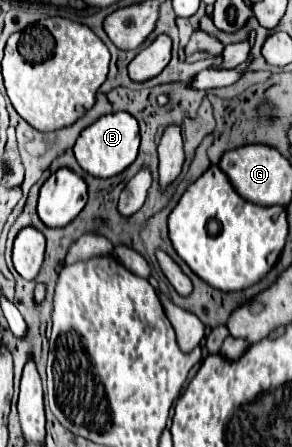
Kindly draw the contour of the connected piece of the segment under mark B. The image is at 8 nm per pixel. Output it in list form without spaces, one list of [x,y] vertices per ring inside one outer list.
[[[114,112],[98,118],[94,124],[90,124],[80,138],[76,140],[74,154],[78,164],[96,178],[110,178],[126,170],[138,156],[140,146],[140,134],[138,134],[138,122],[128,112]]]

